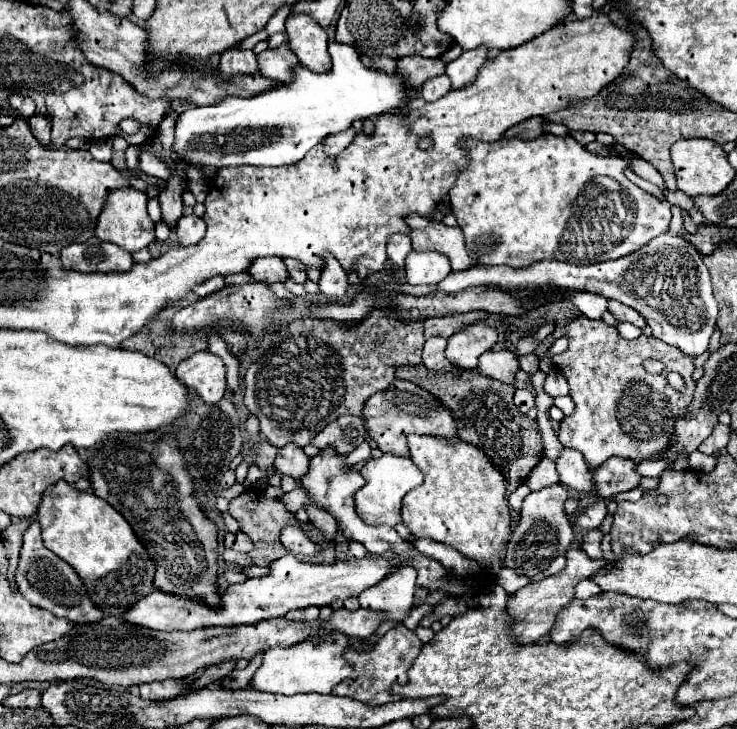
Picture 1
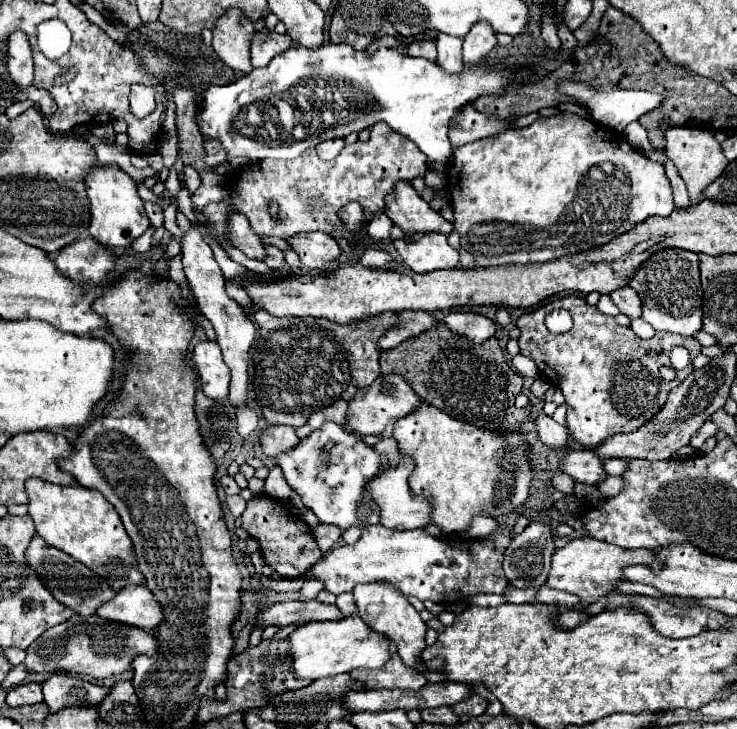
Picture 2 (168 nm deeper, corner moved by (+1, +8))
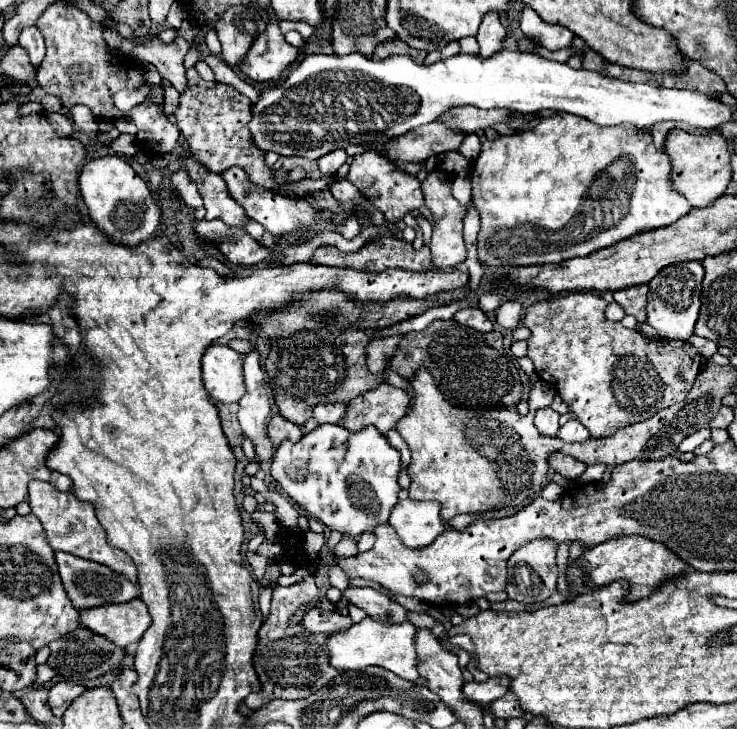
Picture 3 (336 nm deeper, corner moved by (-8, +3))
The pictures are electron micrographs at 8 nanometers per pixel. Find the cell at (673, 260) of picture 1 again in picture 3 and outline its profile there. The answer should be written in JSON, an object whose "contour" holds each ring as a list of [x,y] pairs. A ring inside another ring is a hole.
{"contour":[[[681,262],[663,268],[649,282],[649,298],[647,298],[647,324],[651,324],[661,338],[669,340],[689,340],[695,334],[695,324],[701,308],[701,282],[703,282],[703,266],[701,262]]]}

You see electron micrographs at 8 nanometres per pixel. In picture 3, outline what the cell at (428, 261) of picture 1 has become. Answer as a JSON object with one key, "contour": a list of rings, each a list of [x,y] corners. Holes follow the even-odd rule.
{"contour":[[[433,170],[427,176],[427,180],[421,184],[423,194],[425,194],[425,206],[433,212],[433,216],[437,220],[437,226],[433,228],[433,238],[429,244],[431,254],[433,254],[433,266],[443,272],[453,270],[467,260],[467,250],[465,250],[465,242],[463,242],[465,208],[451,196],[451,180],[453,178],[447,178],[447,174],[441,174],[441,170]]]}

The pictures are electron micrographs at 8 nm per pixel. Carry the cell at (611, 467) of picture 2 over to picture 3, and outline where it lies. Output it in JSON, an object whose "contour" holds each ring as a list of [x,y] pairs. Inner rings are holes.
{"contour":[[[595,464],[595,466],[589,466],[587,470],[585,470],[585,474],[583,474],[583,478],[581,478],[581,482],[599,482],[601,478],[603,478],[603,474],[605,474],[605,470],[607,470],[607,466],[605,464]]]}

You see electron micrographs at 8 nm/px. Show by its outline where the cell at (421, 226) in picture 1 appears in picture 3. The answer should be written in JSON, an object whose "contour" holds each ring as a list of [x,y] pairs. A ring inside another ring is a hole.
{"contour":[[[369,150],[361,156],[355,156],[355,162],[349,168],[347,180],[351,184],[355,184],[367,198],[371,198],[373,204],[385,214],[385,220],[391,222],[391,224],[403,222],[407,212],[419,210],[419,208],[425,206],[419,180],[405,176],[405,174],[399,174],[399,170],[395,170],[395,166],[391,166],[391,162],[379,158],[379,154],[373,152],[373,150]],[[375,194],[379,194],[379,196],[375,196]]]}

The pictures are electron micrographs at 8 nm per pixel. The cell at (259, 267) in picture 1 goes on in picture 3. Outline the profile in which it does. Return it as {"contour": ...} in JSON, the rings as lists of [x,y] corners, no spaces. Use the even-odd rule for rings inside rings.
{"contour":[[[189,158],[183,168],[197,182],[197,188],[203,196],[203,202],[205,202],[203,206],[207,210],[205,220],[219,218],[227,226],[245,230],[245,226],[251,222],[251,218],[245,214],[243,206],[229,194],[225,180],[219,174],[211,174],[209,170],[203,170],[193,158]]]}

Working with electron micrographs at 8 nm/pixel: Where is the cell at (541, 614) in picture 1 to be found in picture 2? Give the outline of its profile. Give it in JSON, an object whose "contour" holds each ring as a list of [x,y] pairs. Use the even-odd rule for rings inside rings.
{"contour":[[[578,537],[572,539],[566,547],[558,549],[552,555],[552,569],[548,577],[548,587],[560,589],[572,595],[578,595],[582,599],[582,605],[588,607],[600,597],[608,595],[610,591],[616,589],[618,581],[624,581],[622,569],[630,565],[646,565],[652,571],[662,567],[662,561],[656,559],[656,553],[650,549],[622,549],[618,545],[610,545],[604,541],[596,541],[590,537]]]}

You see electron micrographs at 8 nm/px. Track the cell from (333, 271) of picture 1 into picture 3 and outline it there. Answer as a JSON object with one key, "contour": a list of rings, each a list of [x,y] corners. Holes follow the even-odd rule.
{"contour":[[[241,168],[225,170],[221,176],[227,182],[227,188],[231,190],[231,194],[235,194],[235,198],[239,198],[239,204],[245,206],[247,216],[253,218],[255,222],[263,224],[275,238],[283,238],[289,232],[303,234],[303,232],[315,228],[315,224],[317,224],[317,220],[315,220],[317,210],[305,198],[291,198],[291,196],[281,196],[281,194],[269,192],[267,188],[261,188],[261,186],[253,184]]]}

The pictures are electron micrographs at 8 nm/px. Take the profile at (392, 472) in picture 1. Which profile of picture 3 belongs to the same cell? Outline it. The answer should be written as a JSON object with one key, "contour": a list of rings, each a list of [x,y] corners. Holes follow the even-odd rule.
{"contour":[[[407,498],[395,504],[389,516],[389,524],[395,528],[405,546],[423,548],[445,530],[439,512],[441,512],[439,502],[433,500],[417,502]]]}

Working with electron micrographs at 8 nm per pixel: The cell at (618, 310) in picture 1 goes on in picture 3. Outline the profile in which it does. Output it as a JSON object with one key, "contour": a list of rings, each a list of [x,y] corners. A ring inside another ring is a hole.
{"contour":[[[631,286],[627,290],[619,290],[613,294],[615,302],[625,310],[625,314],[631,314],[637,318],[637,322],[647,320],[647,286]]]}

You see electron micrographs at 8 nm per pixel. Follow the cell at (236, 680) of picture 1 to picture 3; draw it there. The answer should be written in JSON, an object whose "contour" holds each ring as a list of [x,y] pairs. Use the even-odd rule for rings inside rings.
{"contour":[[[319,608],[310,609],[303,617],[303,627],[311,633],[333,633],[349,628],[352,624],[349,615],[339,612],[326,612]]]}

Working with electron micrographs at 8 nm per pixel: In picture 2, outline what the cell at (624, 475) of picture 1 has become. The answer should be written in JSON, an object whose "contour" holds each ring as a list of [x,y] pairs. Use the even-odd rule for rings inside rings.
{"contour":[[[590,449],[570,451],[558,463],[558,469],[562,473],[570,475],[576,483],[586,483],[586,485],[596,485],[606,477],[606,473],[602,469],[602,459]]]}

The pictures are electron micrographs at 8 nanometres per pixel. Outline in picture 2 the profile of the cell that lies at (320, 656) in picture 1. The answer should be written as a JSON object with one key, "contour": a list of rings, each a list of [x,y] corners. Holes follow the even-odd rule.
{"contour":[[[350,615],[338,621],[310,621],[298,627],[290,637],[292,665],[298,679],[322,679],[348,673],[354,669],[380,669],[388,659],[388,637],[368,627],[358,615]]]}

